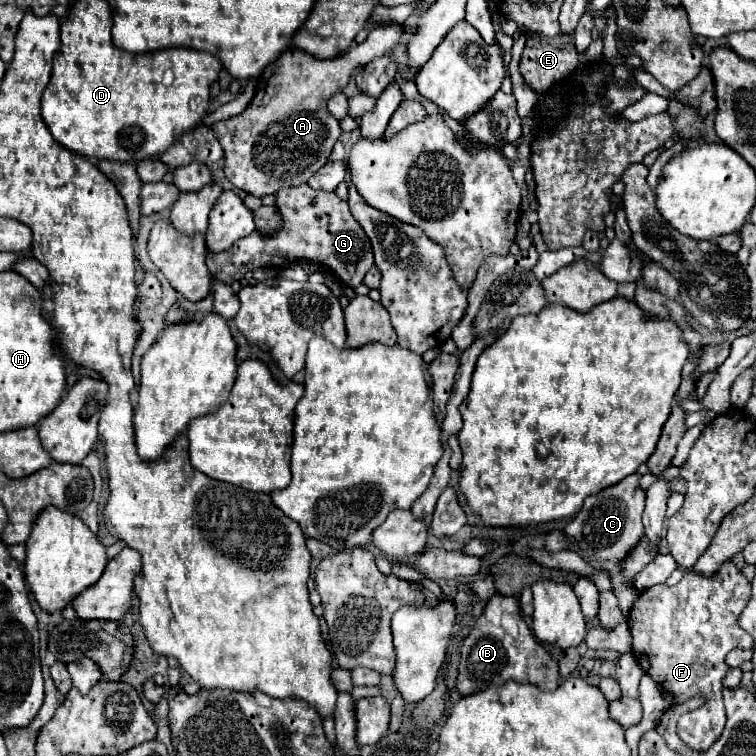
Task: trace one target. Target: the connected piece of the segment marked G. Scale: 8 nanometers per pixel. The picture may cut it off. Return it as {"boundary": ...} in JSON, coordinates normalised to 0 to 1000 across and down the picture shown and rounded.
{"boundary":[[[409,243],[372,249],[366,257],[364,272],[374,286],[372,307],[366,307],[366,312],[345,312],[343,307],[335,307],[298,333],[276,333],[274,354],[282,370],[300,373],[303,368],[308,373],[319,365],[319,354],[340,357],[345,352],[380,352],[390,344],[409,344],[425,349],[427,354],[438,354],[454,373],[475,378],[485,357],[493,352],[493,331],[485,310],[464,286],[459,267],[451,265],[443,254],[417,251],[409,249]]]}

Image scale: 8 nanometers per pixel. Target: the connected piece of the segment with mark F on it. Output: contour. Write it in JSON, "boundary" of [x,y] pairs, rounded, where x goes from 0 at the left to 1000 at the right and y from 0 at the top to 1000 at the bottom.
{"boundary":[[[962,741],[962,746],[954,746],[954,757],[943,762],[943,767],[933,767],[933,762],[917,762],[917,754],[911,754],[903,767],[896,775],[872,772],[864,778],[851,780],[829,817],[832,836],[837,841],[835,847],[835,862],[840,865],[848,884],[890,923],[888,934],[903,931],[906,926],[914,926],[917,921],[930,921],[933,931],[922,939],[906,942],[896,958],[898,976],[911,984],[919,992],[935,992],[956,968],[959,960],[959,937],[956,937],[956,897],[964,886],[959,870],[964,862],[975,857],[996,857],[996,844],[978,831],[978,812],[988,802],[993,788],[993,770],[985,765],[985,759],[972,749],[972,743]]]}

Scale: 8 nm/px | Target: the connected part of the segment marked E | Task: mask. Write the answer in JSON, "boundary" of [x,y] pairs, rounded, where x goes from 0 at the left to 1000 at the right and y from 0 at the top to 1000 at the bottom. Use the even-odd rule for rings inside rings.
{"boundary":[[[750,42],[731,50],[697,45],[687,93],[705,119],[726,119],[766,87],[766,66]]]}

